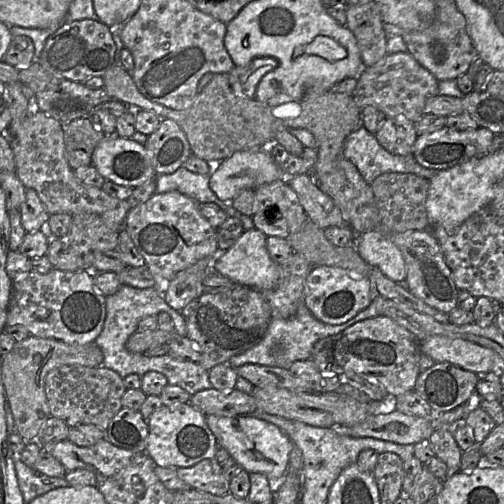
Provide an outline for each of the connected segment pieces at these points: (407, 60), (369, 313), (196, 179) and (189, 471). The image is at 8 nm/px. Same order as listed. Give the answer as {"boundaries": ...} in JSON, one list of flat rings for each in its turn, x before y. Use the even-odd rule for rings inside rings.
{"boundaries":[[[408,51,387,53,373,66,362,69,357,79,353,98,361,110,365,106,374,106,386,117,404,116,415,124,424,116,423,109,427,99,440,95,439,81]],[[376,295,369,306,361,310,347,322,339,325,326,324,317,320,312,316,304,303,302,303,299,305,296,314,292,317,285,319,272,318,263,338,252,348,231,357,229,364,235,369,245,364,257,364,288,370,295,361,311,358,313,347,317,341,340,333,358,321,378,316,378,312,384,300,385,297]],[[179,167,174,173,156,175,156,193,178,191,198,203,214,203,219,206,228,217,241,220,244,231,255,228,252,216,245,216,237,212,231,202,221,201,209,187,209,175,190,172,185,167]],[[204,459,189,468,177,468,176,473,191,489,215,496,229,493,230,481,215,459]]]}

